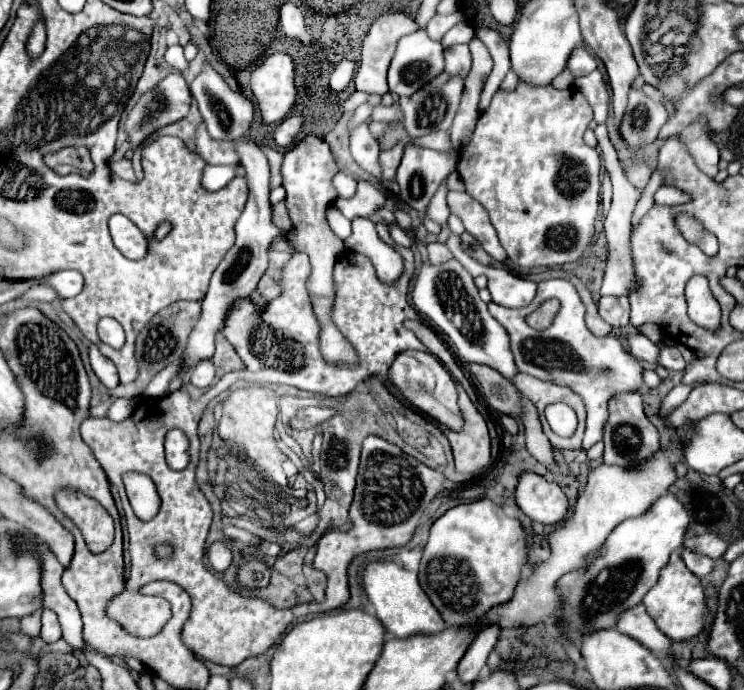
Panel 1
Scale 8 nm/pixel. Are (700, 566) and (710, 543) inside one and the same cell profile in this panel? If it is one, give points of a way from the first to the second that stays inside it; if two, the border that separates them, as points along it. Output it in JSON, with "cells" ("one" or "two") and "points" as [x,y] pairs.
{"cells":"two","points":[[683,547],[692,549],[694,552],[699,552],[700,554],[705,554],[706,556],[709,556],[710,558],[716,560]]}

